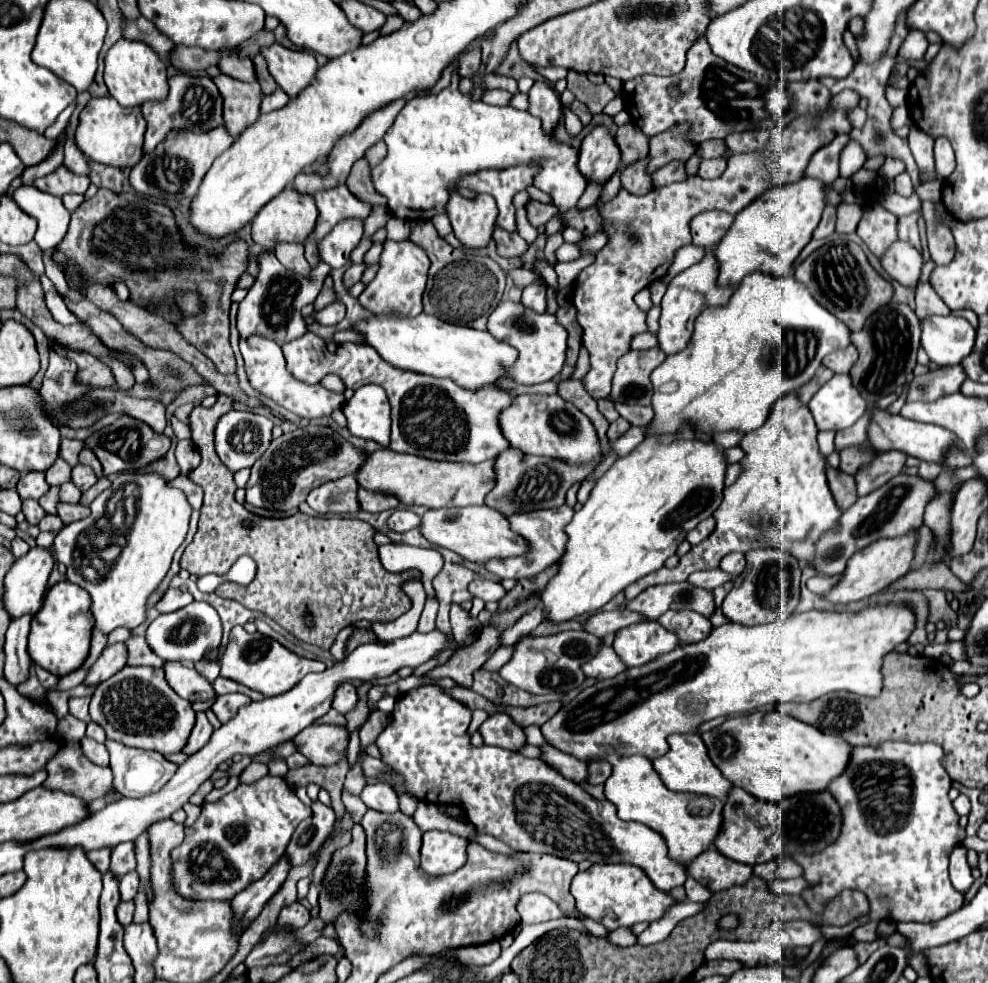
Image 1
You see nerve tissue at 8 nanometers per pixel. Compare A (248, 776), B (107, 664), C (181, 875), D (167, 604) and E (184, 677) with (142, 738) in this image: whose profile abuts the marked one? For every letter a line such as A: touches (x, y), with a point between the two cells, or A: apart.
A: apart
B: touches (112, 674)
C: apart
D: apart
E: touches (172, 688)

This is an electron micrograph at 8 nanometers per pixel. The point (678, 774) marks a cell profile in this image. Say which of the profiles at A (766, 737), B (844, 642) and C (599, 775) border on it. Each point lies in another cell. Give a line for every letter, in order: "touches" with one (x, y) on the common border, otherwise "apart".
A: touches (713, 762)
B: touches (669, 743)
C: apart

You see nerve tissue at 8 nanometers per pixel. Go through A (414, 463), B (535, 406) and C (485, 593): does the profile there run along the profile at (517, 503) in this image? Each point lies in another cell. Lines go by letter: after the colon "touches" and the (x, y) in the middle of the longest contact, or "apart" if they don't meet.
A: touches (493, 483)
B: touches (552, 458)
C: apart

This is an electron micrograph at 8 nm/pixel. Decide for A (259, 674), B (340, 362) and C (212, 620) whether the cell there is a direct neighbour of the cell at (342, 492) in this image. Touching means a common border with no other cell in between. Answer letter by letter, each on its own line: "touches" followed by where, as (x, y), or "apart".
A: apart
B: apart
C: apart

